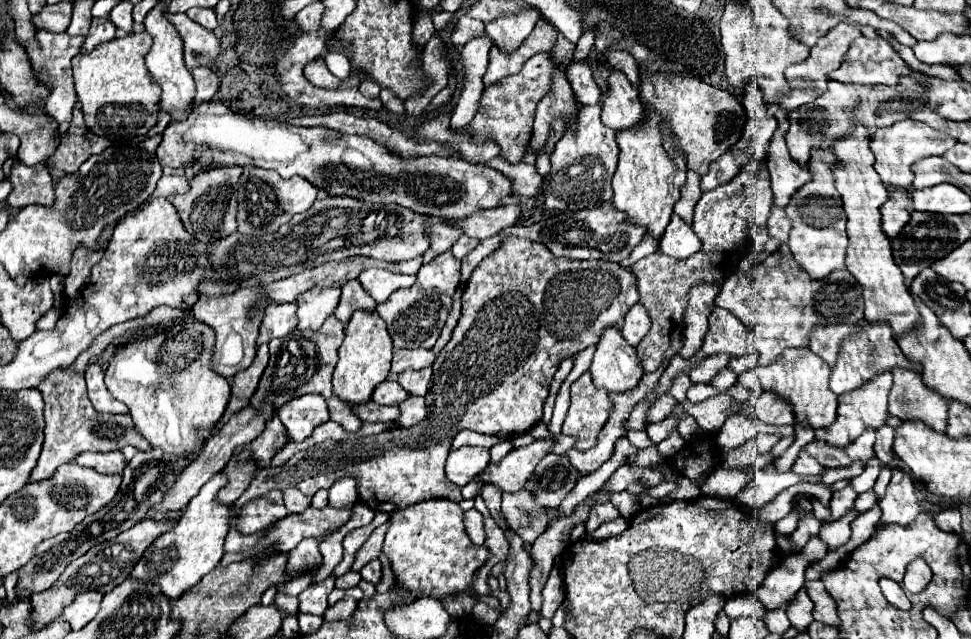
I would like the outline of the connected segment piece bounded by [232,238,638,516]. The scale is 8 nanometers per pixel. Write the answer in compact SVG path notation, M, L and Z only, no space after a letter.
M508 238L504 246L484 258L466 282L462 294L462 314L452 332L450 342L440 350L432 364L432 382L426 394L428 420L422 420L408 428L392 428L366 438L350 438L344 442L322 442L300 454L294 454L290 462L280 468L262 468L258 478L252 480L248 490L232 504L234 514L240 514L244 502L254 500L270 490L286 490L298 486L298 490L312 498L318 490L330 490L340 478L356 478L358 500L368 504L374 512L392 514L394 510L426 502L432 498L446 498L460 502L460 488L450 484L444 476L444 462L450 452L452 440L460 430L474 430L482 434L524 434L530 426L540 422L542 406L548 398L550 382L562 360L572 358L576 352L596 344L604 326L616 326L624 314L638 302L636 278L630 270L608 260L570 260L556 258L540 242L524 238Z

